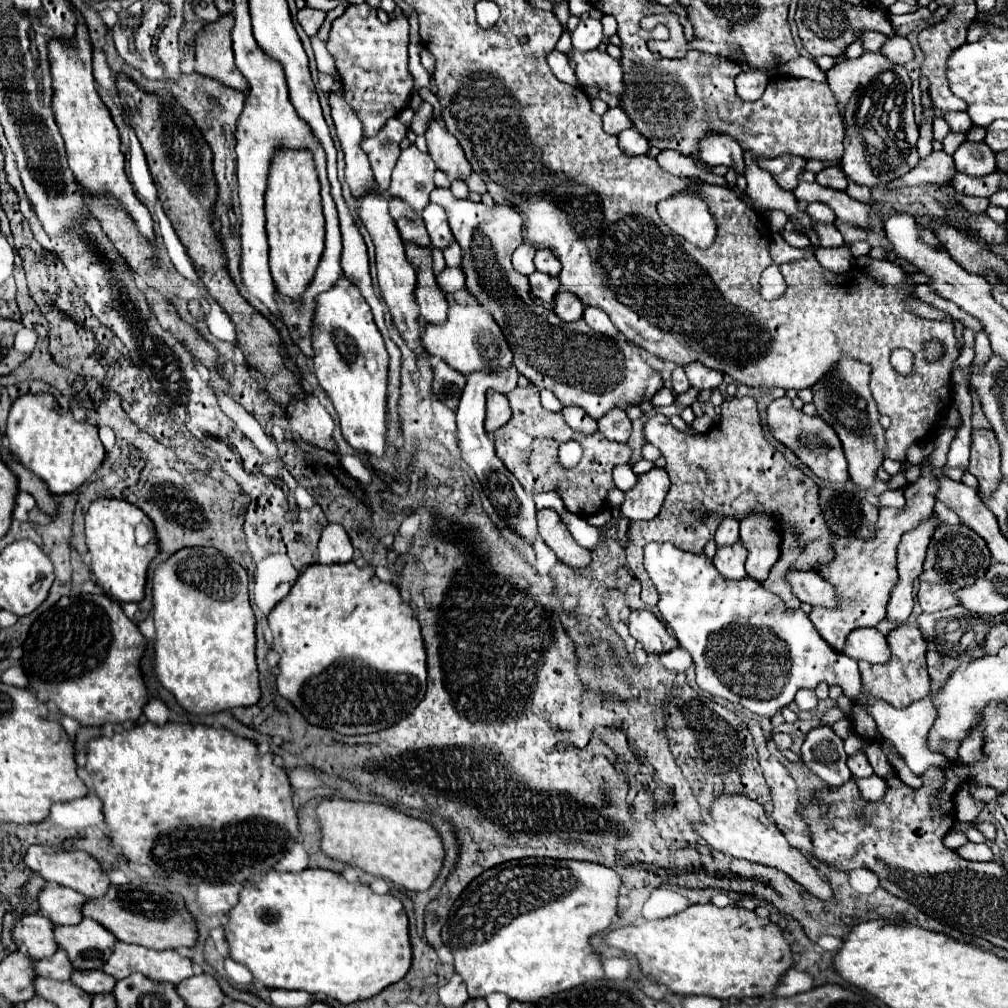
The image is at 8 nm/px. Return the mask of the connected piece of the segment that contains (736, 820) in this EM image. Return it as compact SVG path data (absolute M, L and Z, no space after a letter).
M720 795L714 799L712 807L710 807L710 823L706 821L698 821L692 823L692 829L708 841L708 845L712 845L714 849L728 853L732 857L738 859L748 859L754 863L762 863L768 867L778 867L780 871L784 871L786 875L790 875L796 883L804 885L812 895L816 895L818 899L826 901L832 897L832 889L828 885L826 879L818 877L816 869L810 865L810 861L796 849L792 847L786 837L776 829L776 825L768 819L760 819L760 815L766 815L764 809L748 799L746 795Z

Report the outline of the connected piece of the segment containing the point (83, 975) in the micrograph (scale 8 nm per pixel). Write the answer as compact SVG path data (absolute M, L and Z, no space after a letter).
M76 971L70 979L72 983L76 983L78 987L82 987L86 993L90 995L98 995L98 993L108 993L114 989L116 979L106 975L104 971Z

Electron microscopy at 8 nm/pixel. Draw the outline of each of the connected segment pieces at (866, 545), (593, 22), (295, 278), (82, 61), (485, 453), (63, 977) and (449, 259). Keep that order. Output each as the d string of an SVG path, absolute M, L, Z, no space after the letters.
M926 463L922 467L922 477L904 487L906 495L904 509L890 509L890 507L880 509L874 537L854 539L854 537L832 535L834 559L826 567L820 567L818 575L822 573L828 583L834 583L834 589L838 591L838 607L832 609L812 607L810 611L810 621L830 647L840 651L850 631L860 627L876 627L886 617L886 603L890 599L890 591L894 589L894 583L898 583L896 547L900 543L900 537L902 533L914 529L920 521L928 519L936 503L938 481L932 477L930 471L932 465Z
M592 17L582 19L580 25L572 31L572 45L578 51L592 51L602 43L602 39L604 39L602 23Z
M278 149L272 159L266 201L266 233L270 243L270 271L278 293L300 299L312 281L324 251L324 215L314 159L306 149Z
M78 9L76 13L76 33L72 41L60 41L50 39L48 43L48 59L50 59L50 75L52 75L52 109L56 115L56 123L60 127L60 133L66 143L68 153L68 167L72 169L76 181L90 189L92 193L98 193L98 197L104 199L102 191L108 191L114 195L124 209L130 213L130 217L136 221L140 233L148 237L148 241L154 241L154 229L152 229L152 217L148 209L136 199L134 189L126 177L124 171L124 153L118 137L118 129L110 117L110 111L102 103L94 77L92 77L92 43L88 37L88 27L84 19L80 17Z
M510 365L506 371L500 373L486 373L486 371L474 371L474 375L468 375L466 387L462 391L460 397L460 405L456 411L456 419L458 419L458 447L460 447L460 455L462 459L474 469L474 473L480 479L480 485L484 487L484 493L488 495L488 499L492 501L492 505L496 507L496 511L508 521L508 525L518 531L522 537L526 537L528 541L534 541L538 529L536 529L536 507L532 501L532 495L528 495L520 481L506 469L506 465L498 459L496 451L494 451L494 443L488 439L486 431L484 431L484 413L486 413L486 391L488 389L496 389L500 393L510 393L516 387L516 379L518 371L514 365Z
M58 949L52 957L36 961L34 967L40 977L50 977L58 981L68 981L70 975L74 973L74 967L70 967L70 959L66 959L66 951L62 949Z
M458 243L450 245L448 249L444 249L444 259L448 267L460 267L462 265L462 251L458 247Z

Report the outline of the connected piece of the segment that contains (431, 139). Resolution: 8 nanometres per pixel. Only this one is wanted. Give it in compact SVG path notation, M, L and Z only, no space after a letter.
M430 121L430 127L426 131L426 141L432 161L440 171L448 175L450 181L466 181L470 177L472 167L466 161L462 147L440 121Z

